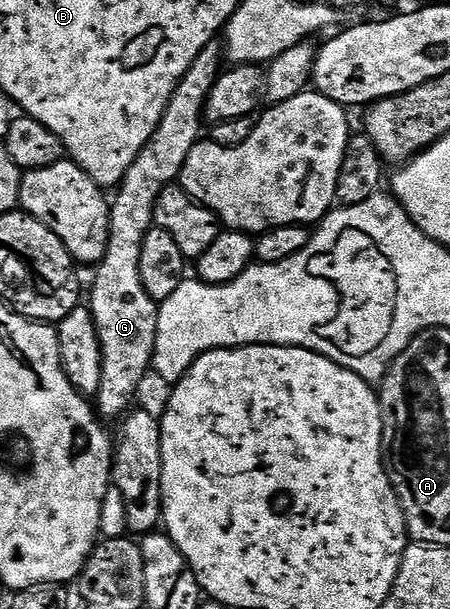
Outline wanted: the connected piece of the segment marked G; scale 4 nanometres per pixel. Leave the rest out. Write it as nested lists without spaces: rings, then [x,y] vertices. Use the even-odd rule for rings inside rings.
[[[214,39],[206,47],[202,47],[198,59],[190,63],[186,75],[182,75],[182,79],[174,87],[174,95],[170,95],[170,103],[166,103],[166,111],[154,135],[150,135],[146,147],[138,151],[138,159],[130,163],[126,175],[120,180],[115,190],[116,198],[113,196],[110,201],[110,235],[106,255],[100,260],[100,264],[95,266],[96,278],[92,281],[92,294],[89,297],[87,294],[86,297],[86,308],[92,312],[94,327],[98,333],[98,343],[102,349],[102,383],[94,398],[94,408],[97,414],[108,423],[112,423],[115,417],[123,418],[133,408],[132,400],[135,399],[136,392],[139,391],[140,384],[144,381],[144,376],[149,376],[152,368],[154,343],[158,331],[158,303],[150,295],[146,295],[146,287],[142,287],[142,275],[140,274],[142,239],[146,239],[146,235],[154,227],[152,216],[158,195],[166,186],[173,184],[179,178],[190,151],[194,151],[194,147],[202,140],[200,128],[203,127],[204,121],[206,122],[208,96],[222,72],[220,57],[222,61],[222,45],[219,40]]]

